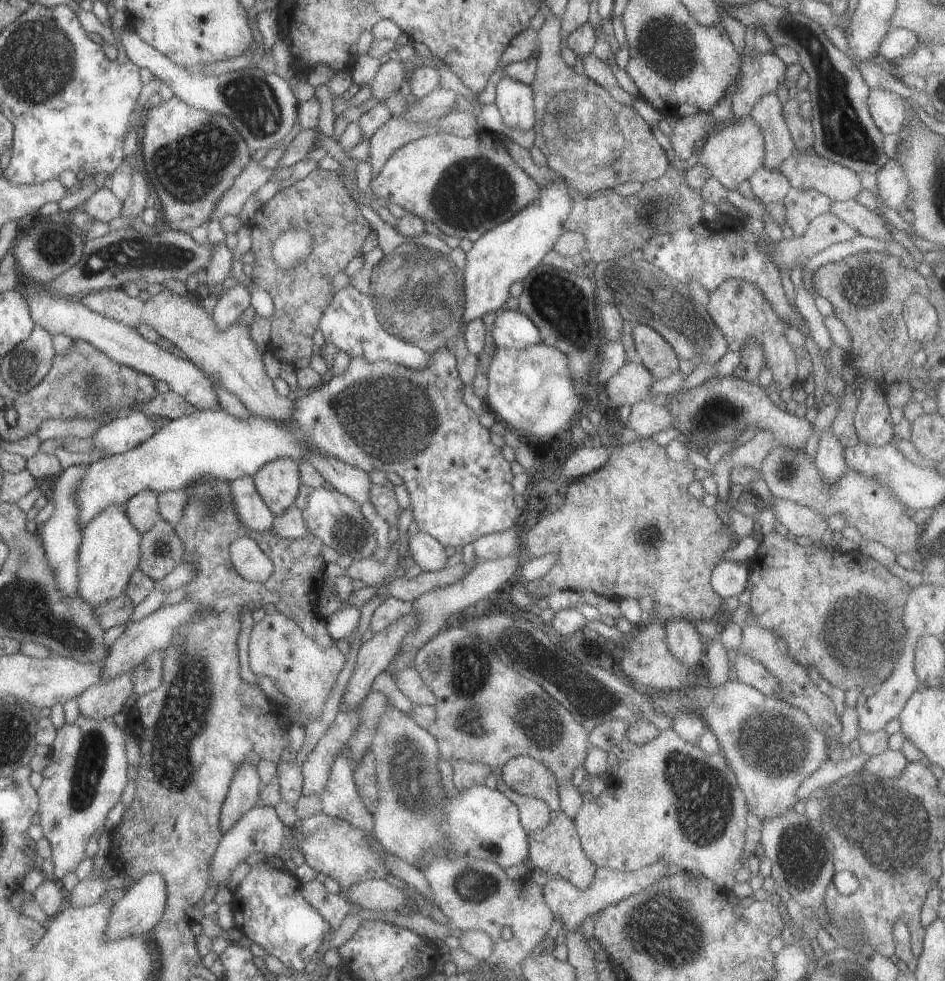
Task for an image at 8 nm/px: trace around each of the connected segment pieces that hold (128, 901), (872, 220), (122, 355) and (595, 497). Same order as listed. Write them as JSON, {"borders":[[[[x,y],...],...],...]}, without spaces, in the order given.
{"borders":[[[[146,873],[136,880],[112,906],[107,920],[105,939],[119,939],[132,935],[146,934],[163,915],[166,904],[166,887],[158,873]]],[[[833,201],[829,204],[828,214],[841,223],[850,225],[858,235],[872,237],[881,241],[892,239],[890,227],[873,212],[867,210],[856,201]]],[[[25,288],[27,307],[31,321],[49,332],[49,335],[61,334],[73,341],[81,340],[91,344],[113,363],[141,372],[155,381],[163,381],[169,390],[179,394],[190,406],[203,411],[213,411],[218,408],[214,392],[214,384],[198,367],[189,360],[173,356],[166,350],[166,345],[151,343],[144,340],[133,327],[118,321],[100,316],[84,308],[77,299],[65,299],[45,294],[41,290]]],[[[637,437],[637,440],[631,442],[631,444],[622,444],[619,442],[619,444],[613,448],[613,452],[611,452],[607,462],[605,462],[601,468],[590,474],[581,476],[581,478],[571,480],[571,483],[566,486],[565,493],[563,494],[563,504],[555,511],[541,518],[529,531],[527,530],[527,534],[525,534],[525,549],[521,551],[523,558],[533,559],[541,557],[546,553],[555,553],[555,565],[539,579],[527,581],[515,574],[510,581],[512,581],[515,586],[522,589],[530,598],[539,594],[547,596],[550,593],[562,589],[580,591],[581,593],[590,591],[591,593],[596,593],[597,595],[602,595],[609,599],[627,598],[638,600],[644,596],[649,596],[653,599],[654,603],[651,615],[659,620],[669,622],[673,619],[683,619],[689,622],[695,622],[703,619],[711,619],[718,607],[722,604],[722,600],[715,595],[711,589],[710,573],[722,560],[734,536],[732,529],[726,527],[725,524],[719,520],[713,507],[706,507],[702,504],[701,500],[687,495],[685,488],[694,481],[694,470],[695,467],[688,461],[671,461],[667,458],[663,446],[657,445],[649,437]]]]}

